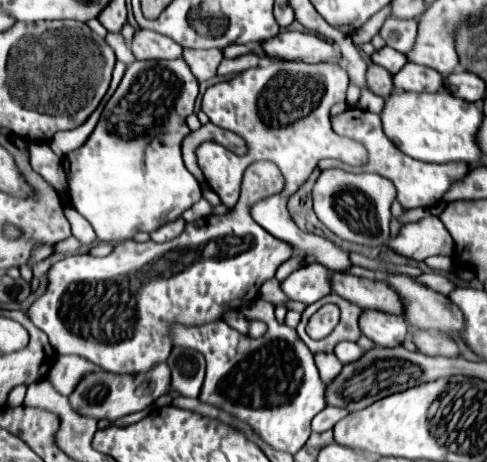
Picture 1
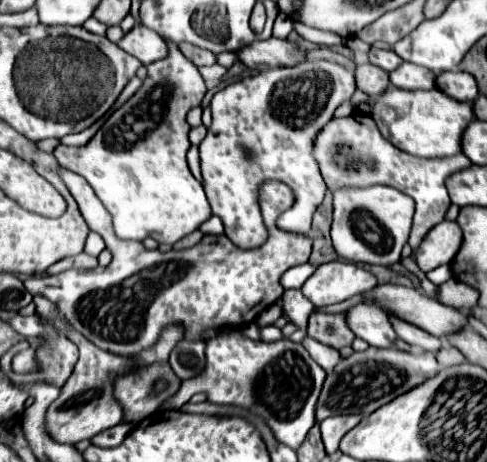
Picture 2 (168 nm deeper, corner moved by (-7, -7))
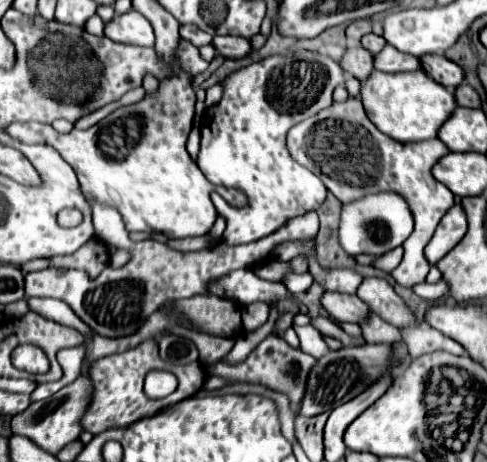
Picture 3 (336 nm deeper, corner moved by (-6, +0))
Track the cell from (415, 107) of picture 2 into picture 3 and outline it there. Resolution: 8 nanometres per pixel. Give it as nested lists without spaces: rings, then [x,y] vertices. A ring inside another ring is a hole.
[[[422,70],[418,72],[372,72],[360,90],[360,100],[368,118],[380,128],[380,132],[388,134],[398,142],[420,142],[428,138],[436,138],[438,128],[448,120],[452,110],[456,108],[456,100],[450,90],[442,84],[430,80]]]

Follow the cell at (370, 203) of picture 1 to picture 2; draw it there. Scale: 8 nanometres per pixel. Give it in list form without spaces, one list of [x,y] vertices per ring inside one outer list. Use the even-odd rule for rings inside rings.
[[[387,185],[337,189],[333,191],[333,225],[331,225],[333,247],[343,259],[355,263],[371,263],[371,265],[399,263],[401,249],[409,239],[413,211],[415,211],[413,199]]]

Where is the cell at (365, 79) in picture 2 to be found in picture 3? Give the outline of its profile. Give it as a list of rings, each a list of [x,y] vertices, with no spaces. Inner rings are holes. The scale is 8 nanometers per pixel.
[[[358,46],[358,48],[346,48],[340,66],[346,74],[358,78],[360,82],[364,82],[370,72],[374,70],[374,56],[370,52],[366,52],[366,48]]]

